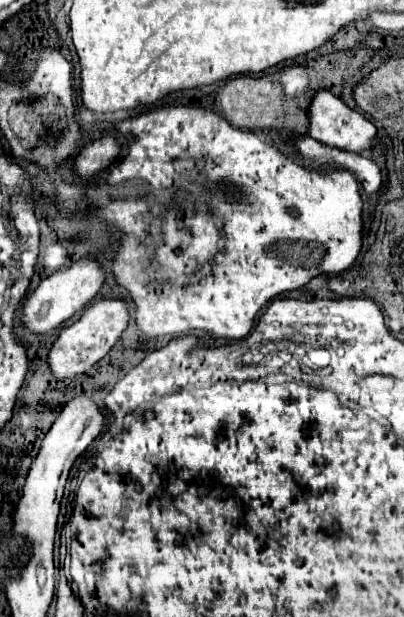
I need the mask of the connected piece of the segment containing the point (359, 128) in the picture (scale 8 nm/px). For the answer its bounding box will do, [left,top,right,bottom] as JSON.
[308,90,378,154]

